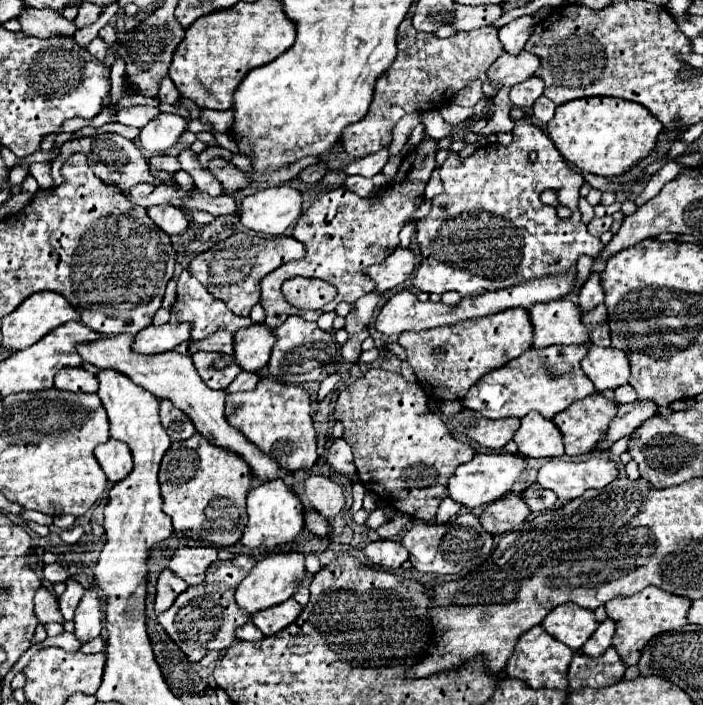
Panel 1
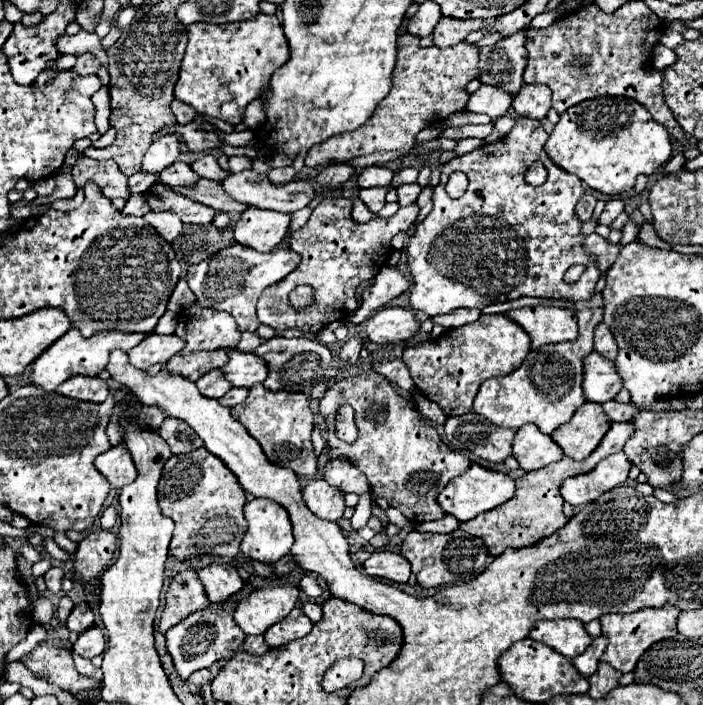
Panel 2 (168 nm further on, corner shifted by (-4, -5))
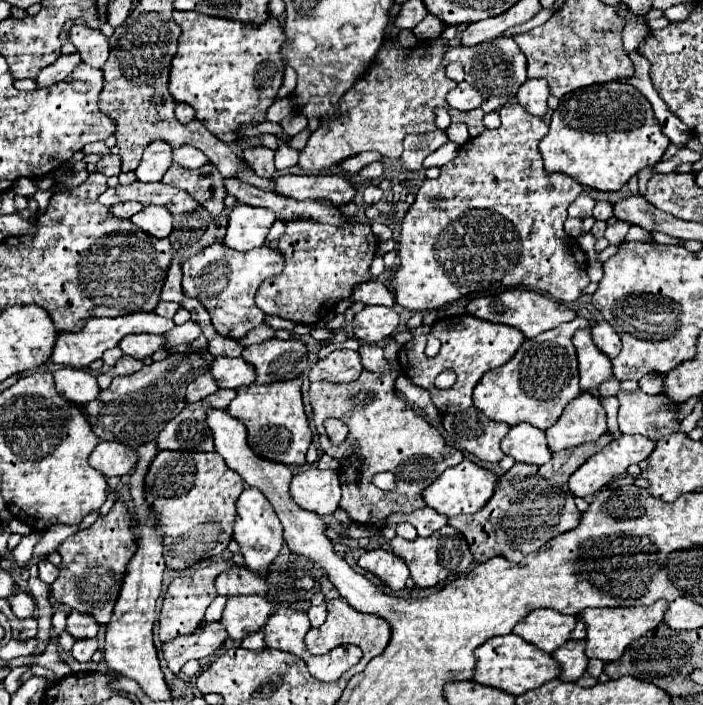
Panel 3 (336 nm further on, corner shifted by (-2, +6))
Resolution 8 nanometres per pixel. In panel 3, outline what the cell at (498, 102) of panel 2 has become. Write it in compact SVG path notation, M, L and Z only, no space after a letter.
M463 81L447 95L447 103L449 107L459 109L459 111L471 111L481 105L481 93L473 85Z

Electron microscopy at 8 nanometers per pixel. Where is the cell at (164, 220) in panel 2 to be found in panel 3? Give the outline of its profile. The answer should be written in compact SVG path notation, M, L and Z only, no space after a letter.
M147 205L147 207L143 207L137 215L131 217L131 221L143 233L159 237L159 239L169 237L169 233L173 231L173 217L161 205Z

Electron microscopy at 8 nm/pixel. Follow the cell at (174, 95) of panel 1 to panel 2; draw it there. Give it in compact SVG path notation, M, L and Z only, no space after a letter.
M173 100L171 102L171 110L173 110L173 114L175 114L179 124L189 124L195 118L195 110L189 104L181 102L181 100Z

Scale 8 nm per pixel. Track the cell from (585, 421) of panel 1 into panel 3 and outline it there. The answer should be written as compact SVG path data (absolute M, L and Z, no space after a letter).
M581 393L567 407L547 433L551 451L563 451L581 443L597 441L607 431L605 409L591 393Z

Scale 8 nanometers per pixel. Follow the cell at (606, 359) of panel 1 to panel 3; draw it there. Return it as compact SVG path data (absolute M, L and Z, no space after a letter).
M579 329L573 335L573 345L579 359L579 377L583 391L597 389L603 381L613 377L611 359L597 349L597 345L591 339L591 329Z

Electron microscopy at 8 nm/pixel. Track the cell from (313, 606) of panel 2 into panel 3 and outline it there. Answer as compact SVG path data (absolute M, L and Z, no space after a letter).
M319 605L319 607L311 607L309 609L309 621L311 621L311 627L319 627L319 625L323 625L323 621L325 621L325 615L327 615L327 611L325 611L325 605Z

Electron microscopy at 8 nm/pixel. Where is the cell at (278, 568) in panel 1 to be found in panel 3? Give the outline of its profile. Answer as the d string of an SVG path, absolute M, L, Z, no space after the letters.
M257 595L229 597L223 609L221 625L225 627L229 639L241 641L249 633L259 631L267 623L275 605L277 605L275 601L267 597L257 597Z

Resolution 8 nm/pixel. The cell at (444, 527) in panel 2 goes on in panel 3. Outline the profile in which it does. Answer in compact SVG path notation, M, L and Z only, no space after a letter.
M431 507L417 509L417 511L409 513L409 515L395 515L393 521L409 521L417 529L419 537L429 537L429 535L433 535L435 531L439 531L441 527L447 525L447 517L439 515Z

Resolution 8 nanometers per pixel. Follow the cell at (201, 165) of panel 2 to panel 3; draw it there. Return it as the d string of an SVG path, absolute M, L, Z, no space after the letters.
M175 147L173 149L173 161L181 167L187 167L187 169L197 169L199 165L205 165L209 159L205 157L205 153L201 153L199 149L195 147Z

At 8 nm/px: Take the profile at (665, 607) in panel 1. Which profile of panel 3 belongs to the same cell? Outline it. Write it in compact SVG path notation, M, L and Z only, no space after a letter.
M657 601L651 607L627 607L627 609L585 609L581 611L579 619L587 625L587 657L597 657L603 661L619 661L623 651L641 635L655 629L663 621L663 613L667 609L667 601Z

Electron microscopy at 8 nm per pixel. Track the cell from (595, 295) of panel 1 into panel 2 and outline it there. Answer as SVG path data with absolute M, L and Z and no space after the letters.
M587 308L577 312L579 338L531 350L523 364L501 378L489 378L481 384L473 410L485 416L491 424L519 430L523 424L537 424L543 434L551 434L557 426L571 420L577 408L585 402L583 396L583 358L593 350L593 330L603 320L603 308Z

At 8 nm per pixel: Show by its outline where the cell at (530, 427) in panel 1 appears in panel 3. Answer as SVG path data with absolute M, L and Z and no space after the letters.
M519 423L509 429L507 437L501 441L501 451L519 463L543 465L551 459L545 431L527 423Z

